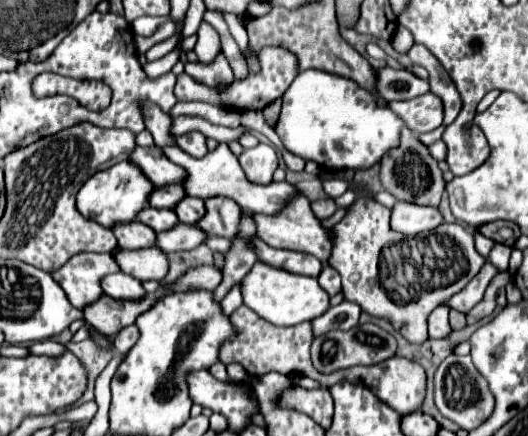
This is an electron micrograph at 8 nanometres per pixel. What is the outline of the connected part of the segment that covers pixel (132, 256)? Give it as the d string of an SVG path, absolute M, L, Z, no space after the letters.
M117 249L113 253L119 269L139 281L161 281L167 273L167 257L161 249Z

